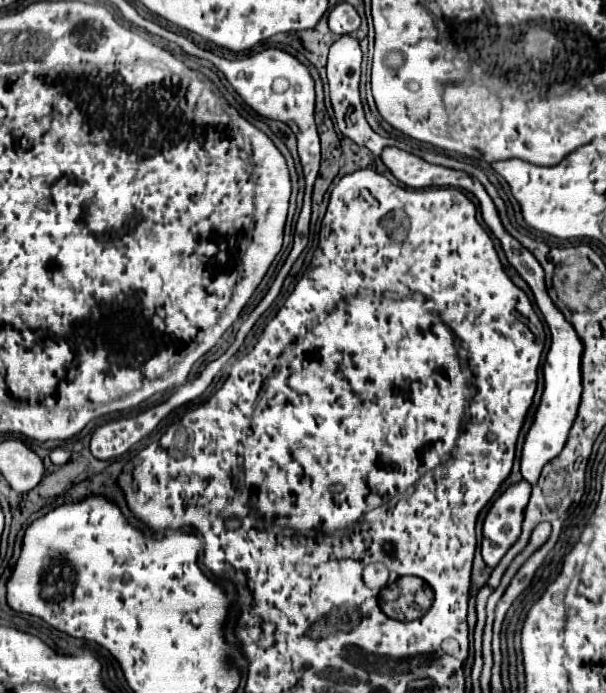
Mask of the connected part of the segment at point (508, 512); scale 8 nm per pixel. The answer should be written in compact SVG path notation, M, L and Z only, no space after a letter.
M520 480L508 486L490 506L482 528L482 558L490 568L494 568L514 540L518 540L522 512L526 500L530 500L530 488L526 480Z

